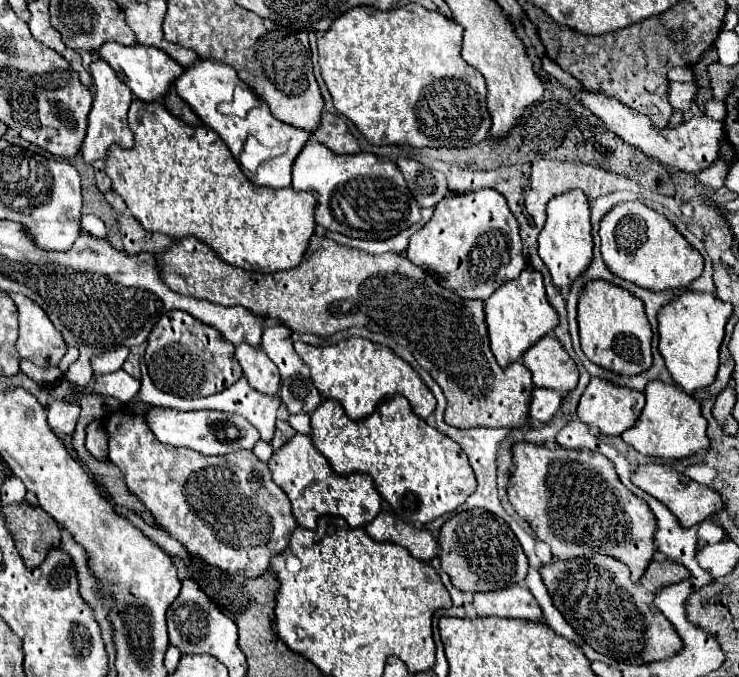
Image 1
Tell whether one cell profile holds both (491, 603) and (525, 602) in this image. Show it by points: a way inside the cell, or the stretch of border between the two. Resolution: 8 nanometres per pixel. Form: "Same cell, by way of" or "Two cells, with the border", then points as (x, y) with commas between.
Same cell, by way of (509, 597)

